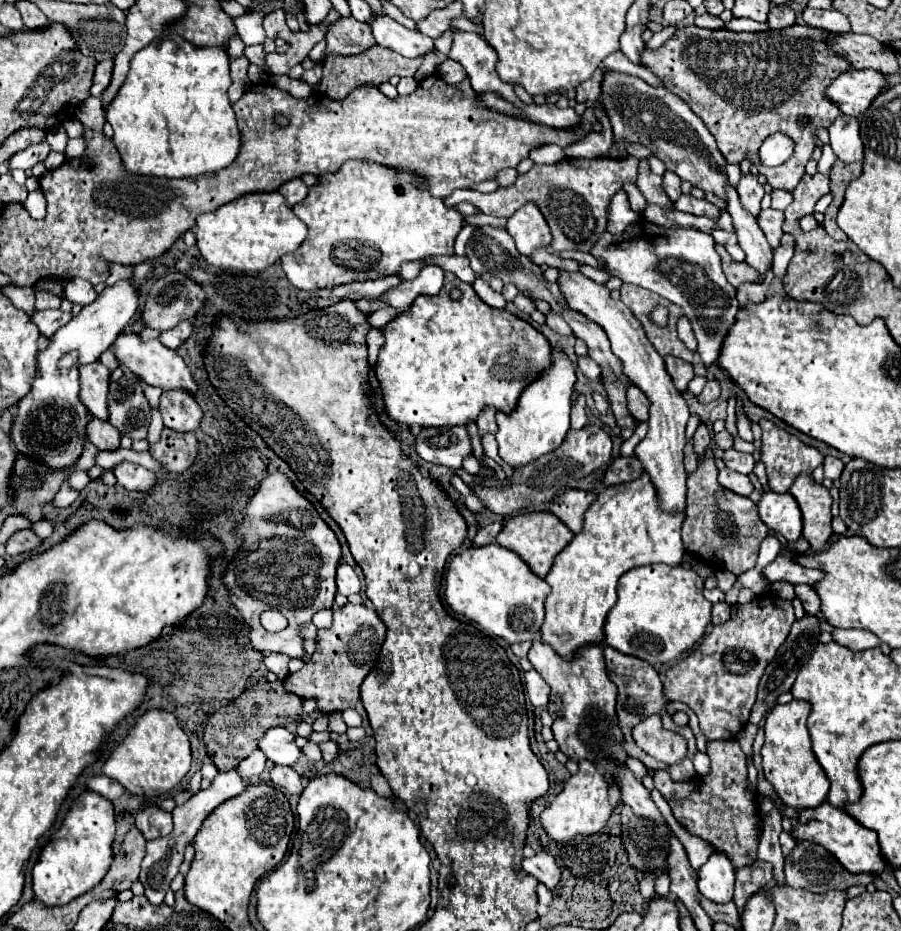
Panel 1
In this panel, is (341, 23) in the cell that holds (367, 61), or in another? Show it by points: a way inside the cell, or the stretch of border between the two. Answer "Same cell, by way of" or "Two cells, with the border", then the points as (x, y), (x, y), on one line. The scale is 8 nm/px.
Two cells, with the border (325, 54), (342, 56), (356, 55), (361, 54), (363, 51), (366, 51), (368, 48), (371, 48), (372, 46), (376, 46)

